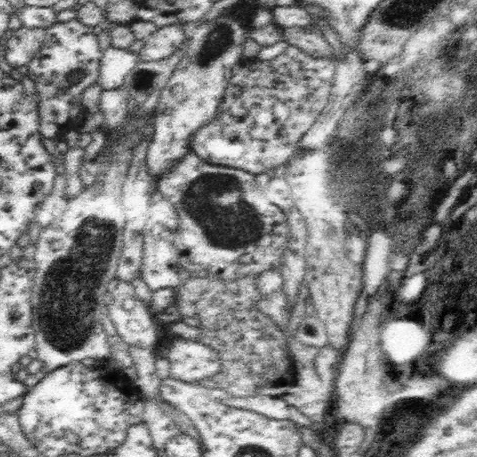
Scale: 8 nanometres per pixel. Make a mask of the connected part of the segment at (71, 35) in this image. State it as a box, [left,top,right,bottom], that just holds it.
[22,18,102,145]

